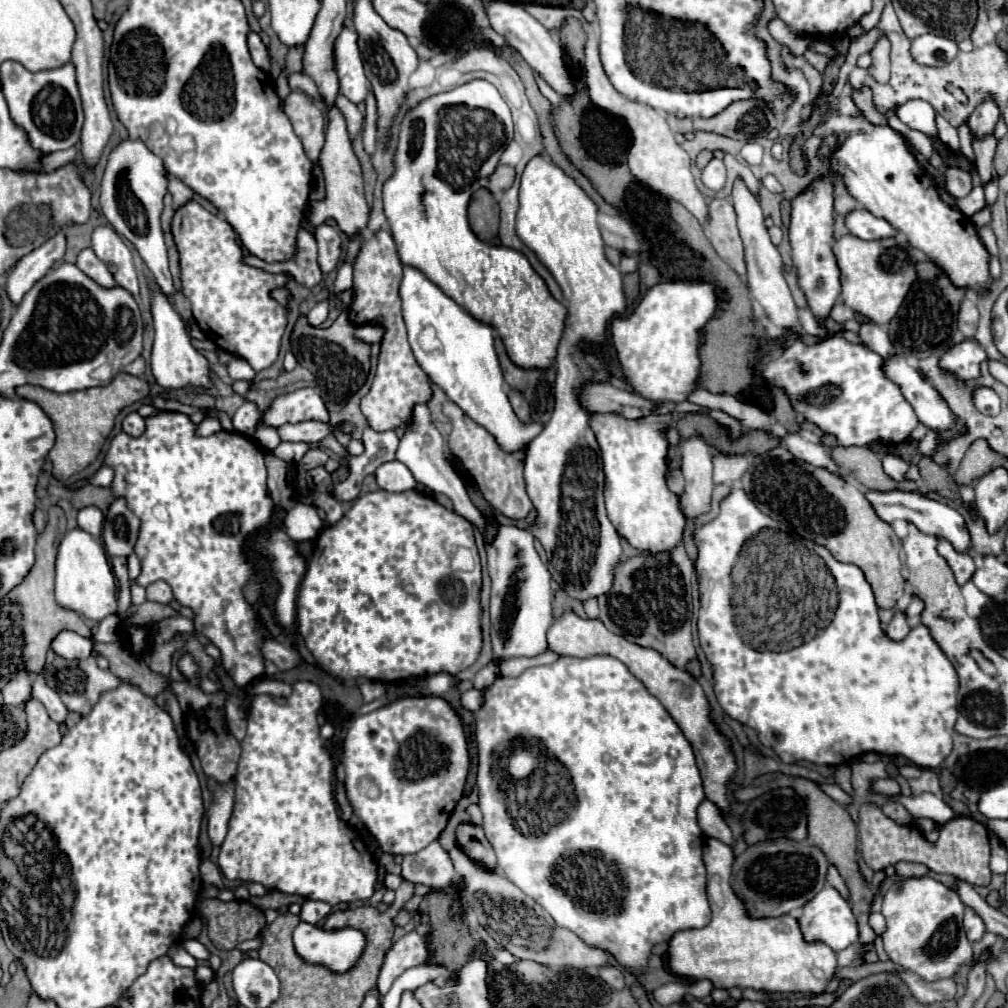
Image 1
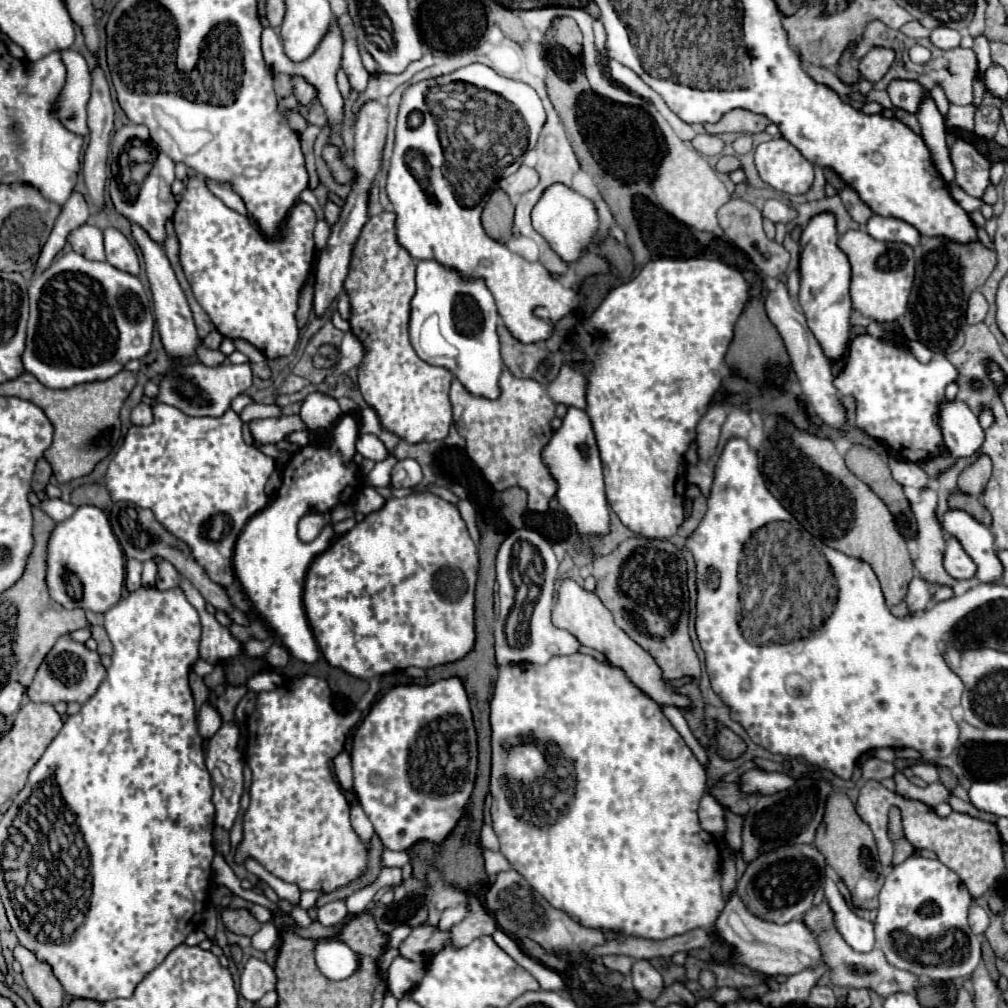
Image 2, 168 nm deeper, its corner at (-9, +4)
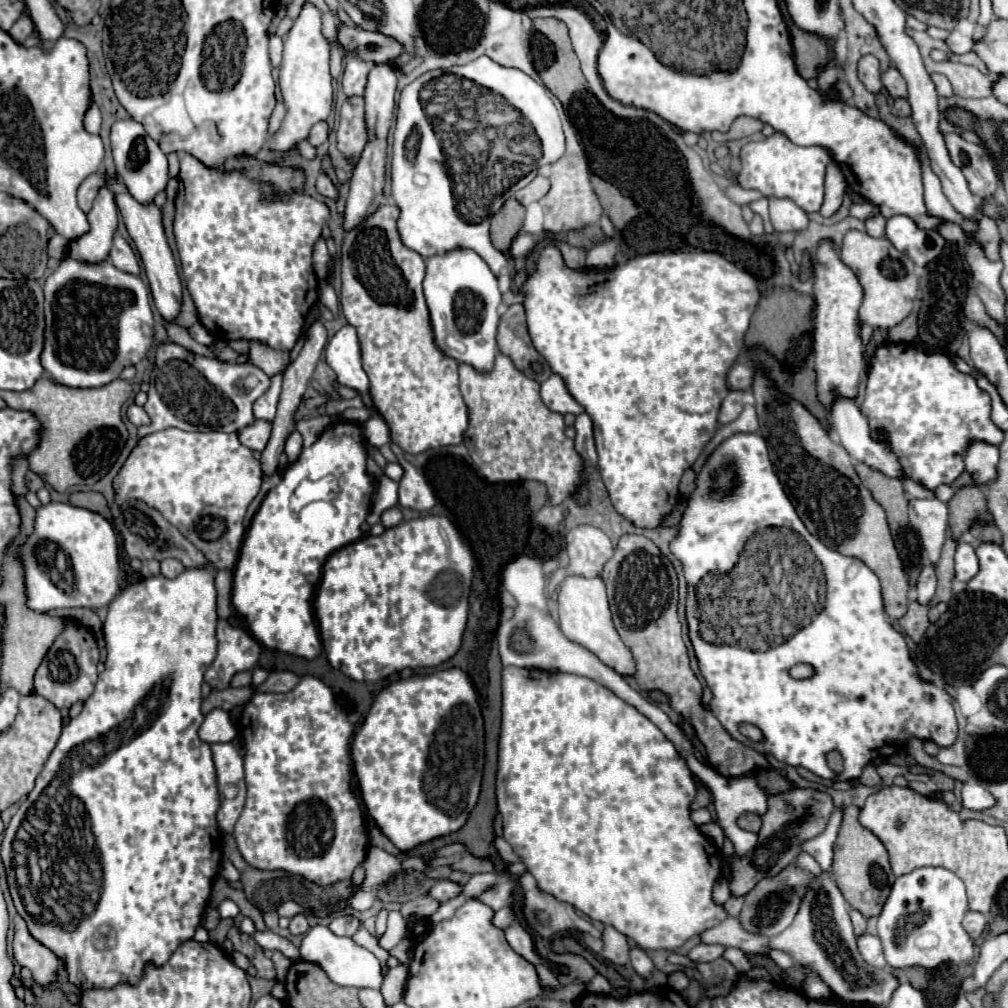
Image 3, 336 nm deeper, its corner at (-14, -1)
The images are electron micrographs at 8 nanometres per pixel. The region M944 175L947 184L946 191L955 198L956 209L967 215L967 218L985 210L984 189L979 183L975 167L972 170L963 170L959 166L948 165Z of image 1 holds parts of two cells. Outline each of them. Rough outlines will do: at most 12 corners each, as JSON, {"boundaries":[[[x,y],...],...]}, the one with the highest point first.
{"boundaries":[[[948,165],[947,190],[965,198],[974,189],[970,170]],[[977,169],[970,170],[974,189],[955,198],[956,209],[973,217],[985,210],[986,200]]]}

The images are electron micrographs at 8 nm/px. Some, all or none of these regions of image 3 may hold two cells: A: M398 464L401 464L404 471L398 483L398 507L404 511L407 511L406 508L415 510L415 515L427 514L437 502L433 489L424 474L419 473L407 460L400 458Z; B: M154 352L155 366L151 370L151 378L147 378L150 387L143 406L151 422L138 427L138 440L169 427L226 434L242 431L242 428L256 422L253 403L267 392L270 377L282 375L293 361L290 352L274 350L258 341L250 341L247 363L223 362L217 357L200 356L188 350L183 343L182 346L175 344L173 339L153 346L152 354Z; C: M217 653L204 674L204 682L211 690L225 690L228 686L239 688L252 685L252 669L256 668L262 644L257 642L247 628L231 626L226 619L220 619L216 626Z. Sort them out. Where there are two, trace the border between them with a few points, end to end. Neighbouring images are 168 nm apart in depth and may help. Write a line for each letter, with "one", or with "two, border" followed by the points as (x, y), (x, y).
A: one
B: two, border (247, 363), (256, 365), (269, 377)
C: two, border (250, 670), (244, 669), (235, 673), (229, 685)

